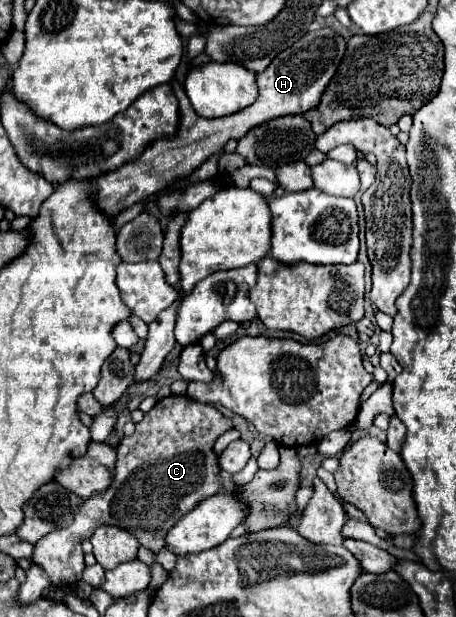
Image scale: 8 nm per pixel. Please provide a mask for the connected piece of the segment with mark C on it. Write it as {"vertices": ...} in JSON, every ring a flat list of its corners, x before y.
{"vertices":[[177,395,157,401,157,405,145,413,143,421,137,423,135,433,121,439,117,447,115,477,109,489,85,499,67,529,53,531,39,539,31,555,33,563,37,563,55,585,79,581,81,571,85,569,81,543,101,525,127,529,153,553,165,549,167,543,163,535,167,535,183,515,195,509,199,501,223,491,219,455,213,451,213,445,217,437,231,427,231,419,213,405]]}

